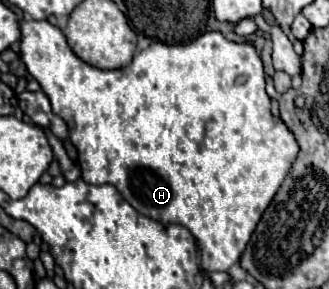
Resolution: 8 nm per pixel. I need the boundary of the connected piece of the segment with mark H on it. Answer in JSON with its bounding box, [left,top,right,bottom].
[20,19,298,273]

